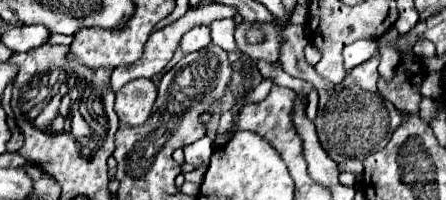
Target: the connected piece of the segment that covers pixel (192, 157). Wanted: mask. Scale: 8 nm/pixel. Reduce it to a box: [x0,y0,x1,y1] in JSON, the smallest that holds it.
[183,136,212,184]

